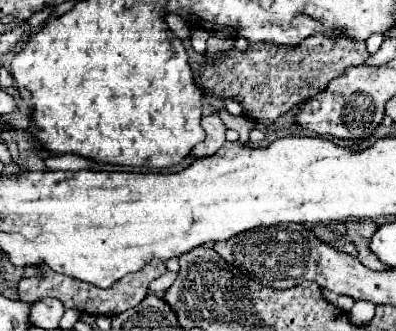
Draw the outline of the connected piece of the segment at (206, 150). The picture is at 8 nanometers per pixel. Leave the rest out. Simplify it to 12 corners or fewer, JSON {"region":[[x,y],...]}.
{"region":[[217,113],[205,115],[201,127],[205,141],[189,153],[209,157],[225,143],[225,125]]}

